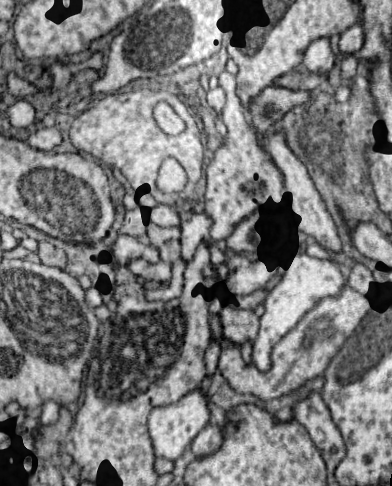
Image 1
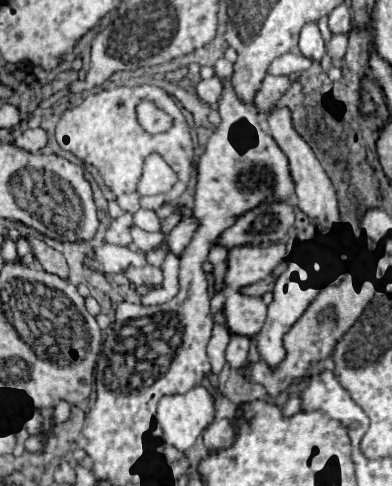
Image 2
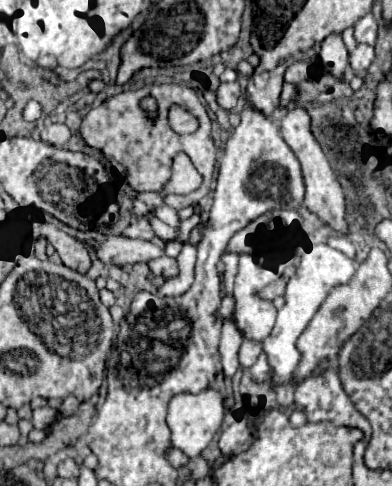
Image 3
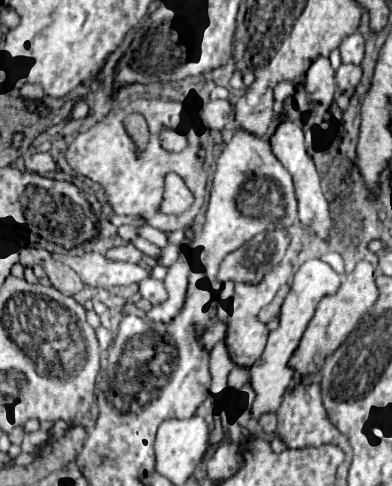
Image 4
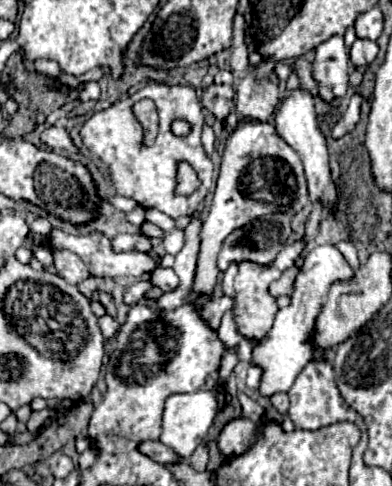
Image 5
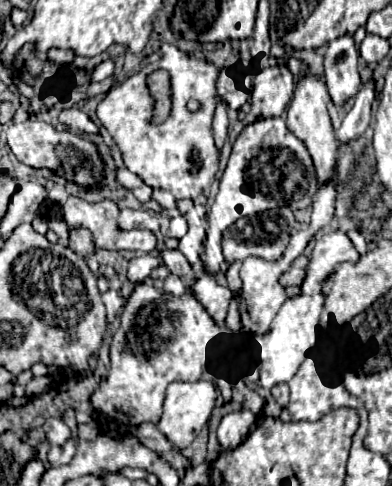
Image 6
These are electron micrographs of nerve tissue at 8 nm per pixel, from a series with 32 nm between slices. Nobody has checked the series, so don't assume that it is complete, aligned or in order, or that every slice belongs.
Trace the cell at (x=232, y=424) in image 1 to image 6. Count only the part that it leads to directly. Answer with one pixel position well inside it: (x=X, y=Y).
(x=316, y=452)

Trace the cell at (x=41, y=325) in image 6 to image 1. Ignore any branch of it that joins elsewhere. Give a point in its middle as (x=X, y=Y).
(x=26, y=341)

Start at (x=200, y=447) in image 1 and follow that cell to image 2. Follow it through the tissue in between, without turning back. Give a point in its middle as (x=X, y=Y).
(x=221, y=436)

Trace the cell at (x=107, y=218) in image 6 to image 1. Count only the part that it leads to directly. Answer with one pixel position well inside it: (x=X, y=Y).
(x=125, y=248)

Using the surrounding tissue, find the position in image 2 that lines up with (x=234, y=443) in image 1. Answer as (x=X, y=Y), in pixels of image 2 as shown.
(x=245, y=437)

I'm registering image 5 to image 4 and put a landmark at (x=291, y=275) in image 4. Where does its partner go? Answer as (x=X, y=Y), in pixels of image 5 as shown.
(x=299, y=257)

